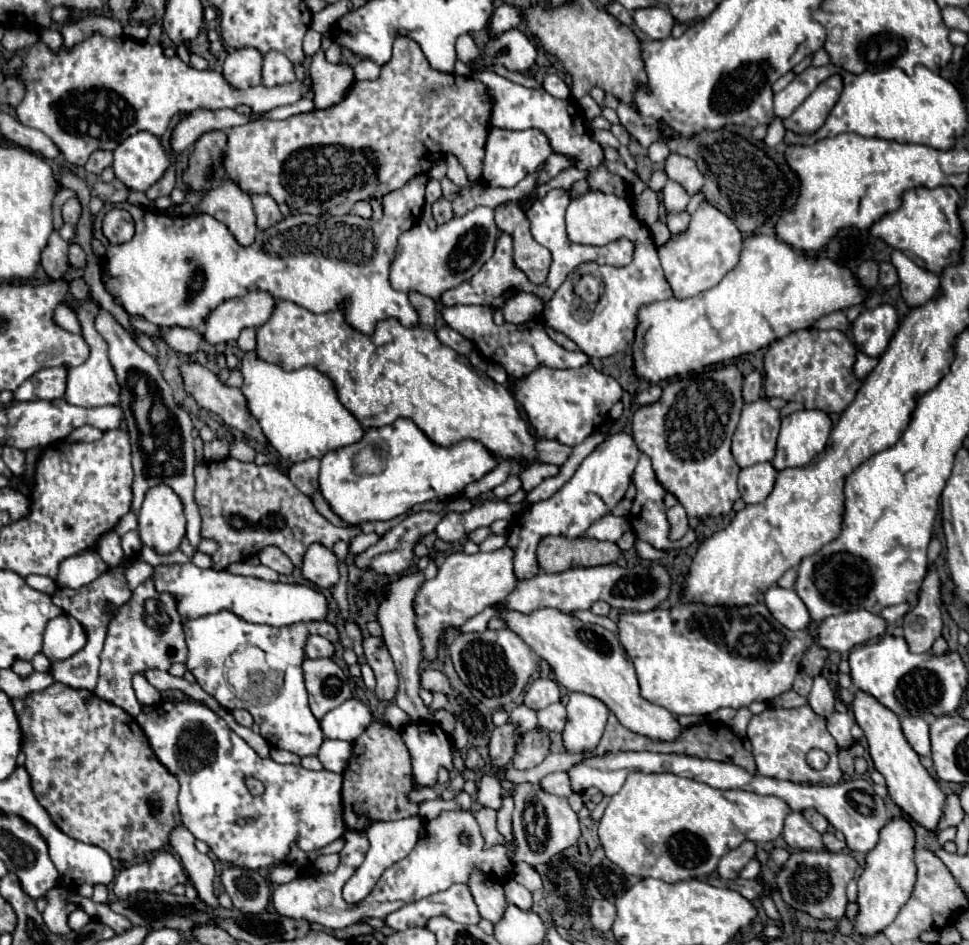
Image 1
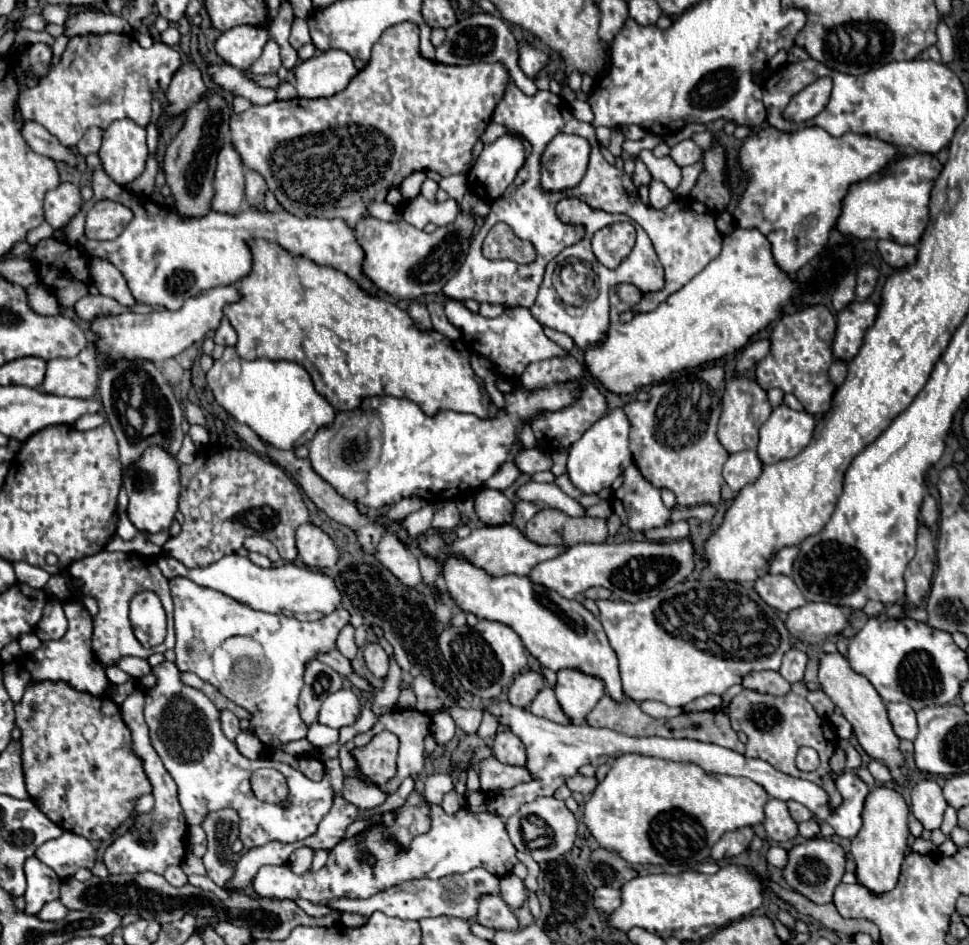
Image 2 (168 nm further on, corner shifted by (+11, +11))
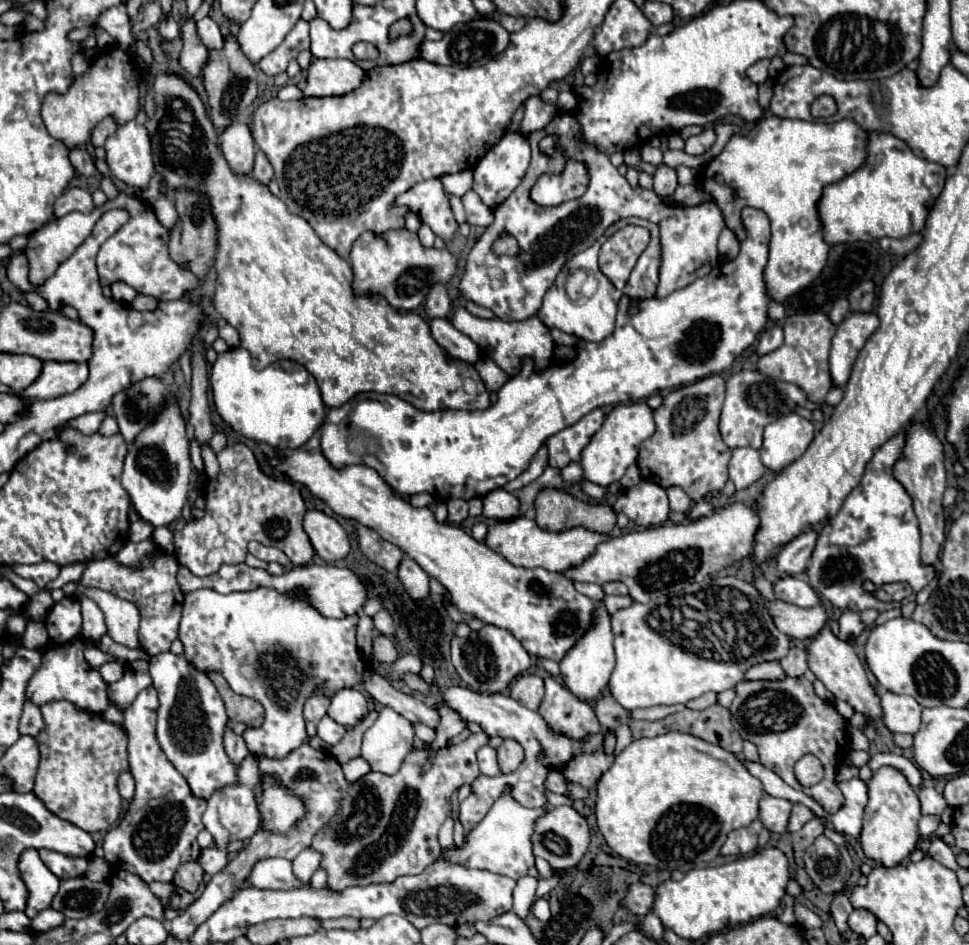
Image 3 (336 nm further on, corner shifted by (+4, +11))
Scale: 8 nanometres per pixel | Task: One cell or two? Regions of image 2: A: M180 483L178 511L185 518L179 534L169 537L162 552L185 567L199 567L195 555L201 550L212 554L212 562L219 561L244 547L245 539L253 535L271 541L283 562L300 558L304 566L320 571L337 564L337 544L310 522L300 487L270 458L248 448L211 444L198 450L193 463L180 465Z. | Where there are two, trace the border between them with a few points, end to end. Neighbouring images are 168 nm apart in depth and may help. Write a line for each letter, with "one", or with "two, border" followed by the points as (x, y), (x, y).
A: two, border (309, 522), (303, 522), (295, 530), (295, 545), (298, 557)

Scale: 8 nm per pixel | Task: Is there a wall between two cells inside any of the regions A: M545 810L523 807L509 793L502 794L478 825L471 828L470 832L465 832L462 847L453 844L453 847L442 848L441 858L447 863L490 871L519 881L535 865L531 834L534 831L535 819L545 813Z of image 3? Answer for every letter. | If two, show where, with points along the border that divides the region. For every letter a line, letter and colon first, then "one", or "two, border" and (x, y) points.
A: one

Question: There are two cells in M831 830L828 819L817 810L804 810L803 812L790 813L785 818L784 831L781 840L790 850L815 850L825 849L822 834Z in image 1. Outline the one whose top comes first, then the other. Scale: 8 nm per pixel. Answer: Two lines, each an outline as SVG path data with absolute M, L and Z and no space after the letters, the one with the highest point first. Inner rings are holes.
M809 809L804 810L801 813L802 816L804 816L804 818L810 822L810 825L817 830L817 832L824 834L824 832L831 830L828 819L826 819L826 817L824 817L822 814L818 813L817 810Z
M792 811L785 818L781 840L786 840L786 843L783 842L783 844L790 850L822 851L822 849L825 849L822 834L810 825L810 822L802 816L801 812Z

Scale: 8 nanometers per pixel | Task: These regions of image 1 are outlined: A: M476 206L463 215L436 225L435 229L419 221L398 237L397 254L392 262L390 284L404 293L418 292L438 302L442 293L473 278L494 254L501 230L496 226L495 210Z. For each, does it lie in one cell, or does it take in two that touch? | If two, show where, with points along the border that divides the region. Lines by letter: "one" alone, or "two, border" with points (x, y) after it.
A: one

